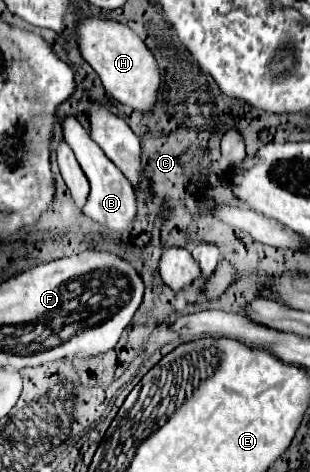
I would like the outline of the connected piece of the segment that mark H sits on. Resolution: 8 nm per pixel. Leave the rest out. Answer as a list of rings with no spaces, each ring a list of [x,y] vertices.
[[[99,17],[81,19],[75,31],[81,55],[101,77],[105,91],[119,103],[139,111],[151,111],[159,91],[159,67],[147,45],[127,25]]]

